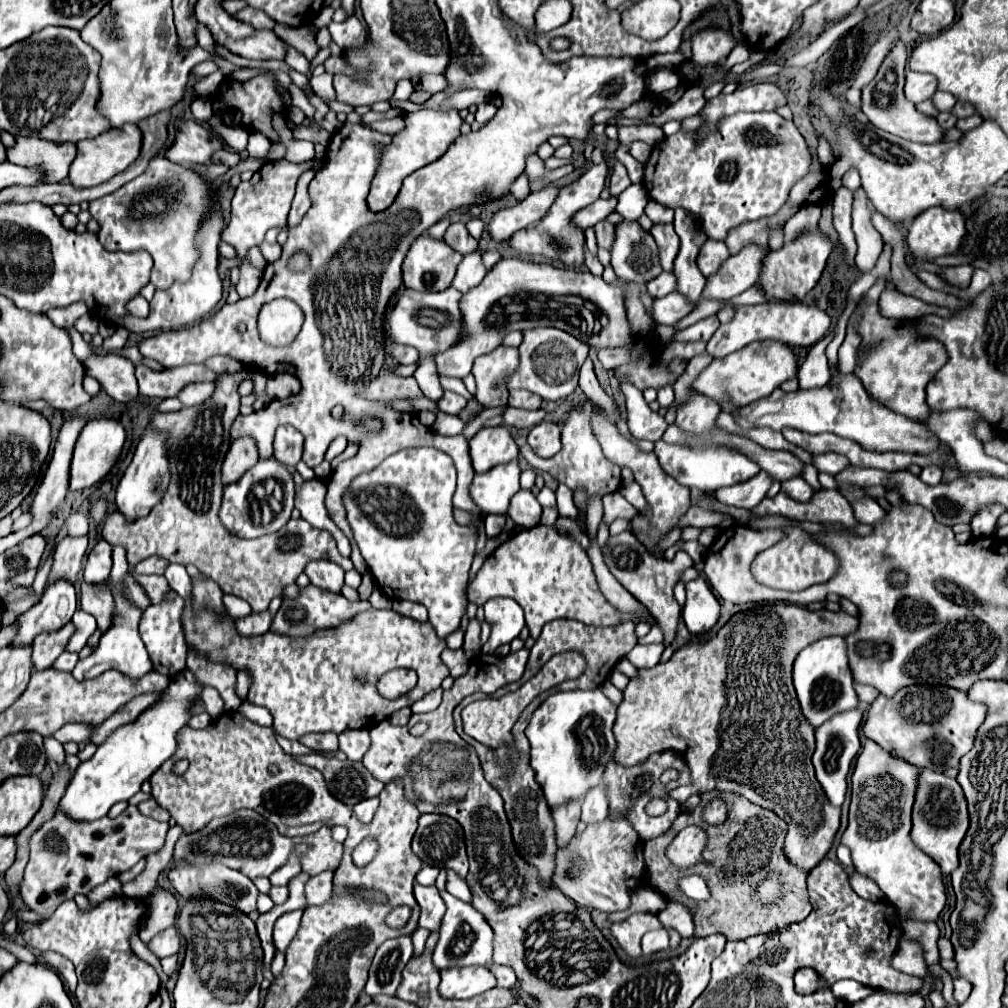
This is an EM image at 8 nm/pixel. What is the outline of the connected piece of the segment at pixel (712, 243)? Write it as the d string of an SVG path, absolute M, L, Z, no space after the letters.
M707 239L705 245L703 245L701 251L699 251L697 265L699 265L701 273L703 273L705 277L709 277L709 275L713 275L713 273L721 267L721 263L723 263L727 257L729 257L729 249L727 249L727 245L725 245L723 241Z

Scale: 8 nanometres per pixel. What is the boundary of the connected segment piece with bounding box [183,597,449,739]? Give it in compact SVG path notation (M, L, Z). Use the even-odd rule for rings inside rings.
M185 599L187 607L183 613L183 631L187 639L187 647L195 653L225 665L233 665L237 671L249 671L251 687L249 687L249 703L261 705L269 709L273 715L273 729L287 737L299 739L305 733L343 733L347 729L371 729L377 723L385 721L393 711L403 707L411 707L415 701L435 691L441 681L449 675L449 669L441 661L441 651L445 649L445 641L435 635L431 623L419 623L411 617L399 615L393 609L369 609L355 615L351 621L341 623L333 629L315 631L311 637L285 637L273 631L267 631L257 637L243 637L235 631L235 621L227 613L215 613L211 609L193 611L193 599ZM391 669L413 669L419 675L417 687L399 699L383 699L377 693L377 681Z

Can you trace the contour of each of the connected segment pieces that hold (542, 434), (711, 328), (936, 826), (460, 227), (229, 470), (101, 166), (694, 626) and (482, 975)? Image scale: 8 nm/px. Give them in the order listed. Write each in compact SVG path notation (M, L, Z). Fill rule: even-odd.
M543 421L531 429L527 443L539 457L547 459L561 449L561 429L555 423Z
M716 315L707 317L686 329L677 332L674 341L689 342L703 340L708 342L719 326L720 321Z
M921 769L917 791L915 791L915 803L913 803L911 839L941 867L943 875L949 875L959 865L957 849L965 837L967 827L969 827L967 801L963 797L959 783L955 779L945 777L943 773L935 773L931 769Z
M451 223L445 233L445 241L461 255L477 251L477 241L469 235L469 231L465 229L465 223Z
M251 437L235 439L231 443L227 455L225 455L225 461L223 461L223 469L221 469L223 485L229 485L229 483L237 481L257 461L259 461L259 453L257 453L255 441Z
M125 125L119 129L109 129L97 139L87 139L77 143L77 157L71 163L69 169L69 181L73 187L97 187L117 173L125 171L137 157L141 149L141 131L137 125Z
M703 577L687 583L687 601L683 605L683 621L691 635L703 635L719 621L719 601Z
M449 967L441 971L439 993L447 999L469 999L495 985L497 979L487 967Z

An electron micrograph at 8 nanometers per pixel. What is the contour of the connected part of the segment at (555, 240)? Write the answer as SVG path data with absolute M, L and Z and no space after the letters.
M601 163L601 165L593 165L579 181L575 181L569 187L563 187L561 193L557 195L555 203L551 205L551 209L545 215L545 221L533 223L531 227L519 231L517 235L513 235L509 239L509 245L513 249L527 249L527 251L517 251L521 255L541 255L545 259L555 259L555 261L563 261L567 267L581 267L583 265L583 245L585 245L585 235L581 229L571 225L571 217L591 205L593 201L599 199L603 187L605 187L605 179L609 175L609 165Z

